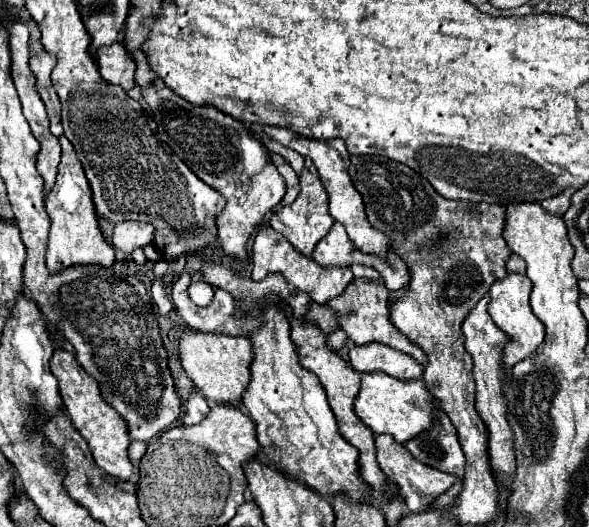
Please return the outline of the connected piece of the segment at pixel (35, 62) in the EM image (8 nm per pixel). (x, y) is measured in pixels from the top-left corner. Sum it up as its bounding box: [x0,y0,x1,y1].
[30,51,62,137]

